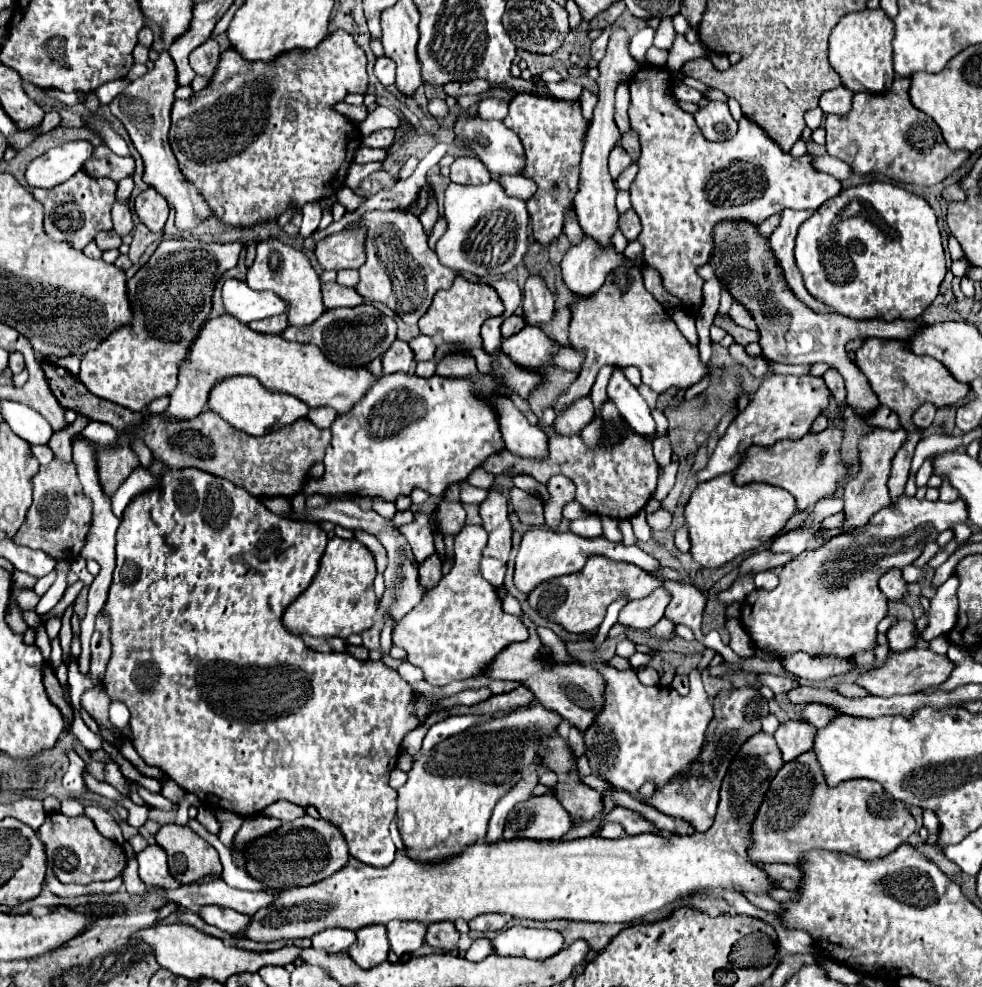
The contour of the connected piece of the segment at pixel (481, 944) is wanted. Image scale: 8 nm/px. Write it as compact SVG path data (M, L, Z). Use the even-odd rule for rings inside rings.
M480 938L480 940L472 942L472 946L470 946L470 950L466 952L464 958L470 960L470 962L480 962L490 954L492 954L492 942L486 940L486 938Z

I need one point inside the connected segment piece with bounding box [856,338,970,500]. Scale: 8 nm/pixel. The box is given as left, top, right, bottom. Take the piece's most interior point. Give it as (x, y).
(902, 381)

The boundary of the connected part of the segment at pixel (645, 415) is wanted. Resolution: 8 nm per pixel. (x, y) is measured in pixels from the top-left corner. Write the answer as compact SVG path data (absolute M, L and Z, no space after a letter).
M616 370L608 382L608 398L616 404L624 420L642 436L656 436L656 422L650 416L650 408L638 390L624 378L620 370Z

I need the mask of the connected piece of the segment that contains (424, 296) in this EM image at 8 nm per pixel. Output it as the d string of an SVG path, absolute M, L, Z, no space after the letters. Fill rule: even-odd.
M402 210L366 212L348 228L360 224L366 228L366 264L360 268L360 284L356 286L356 292L386 304L406 324L416 324L432 304L436 290L452 286L456 272L440 264L436 252L430 250L428 236L416 216Z

